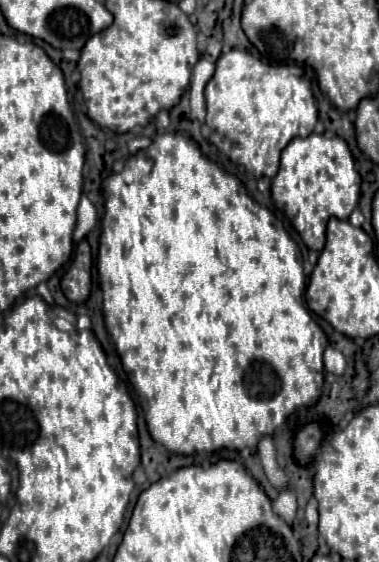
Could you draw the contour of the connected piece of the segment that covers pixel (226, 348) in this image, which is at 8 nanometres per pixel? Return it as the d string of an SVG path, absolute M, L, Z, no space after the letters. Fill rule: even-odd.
M157 134L153 138L153 144L147 148L147 150L141 150L137 152L135 156L131 156L125 164L125 170L119 172L119 174L113 174L105 180L103 184L103 190L107 194L107 200L105 200L105 214L103 214L103 220L101 220L101 240L99 240L99 256L97 256L97 270L99 270L99 280L101 280L101 290L103 290L103 310L105 310L105 326L107 326L107 332L111 334L111 338L115 338L115 348L121 356L121 364L123 364L123 370L127 372L129 376L129 382L133 384L135 392L138 396L139 402L145 402L145 420L147 420L147 428L149 428L149 434L151 438L165 446L169 452L173 454L183 454L183 456L189 456L189 454L195 454L195 452L217 452L217 450L243 450L243 448L251 448L253 452L257 450L257 444L263 436L271 436L277 428L281 428L285 424L285 420L299 408L311 408L319 402L321 398L321 390L323 390L323 384L325 384L325 374L323 374L323 352L325 348L329 346L329 340L325 336L325 332L311 320L309 316L309 310L305 308L305 302L303 302L303 292L305 292L305 274L303 274L303 260L301 260L301 252L299 252L299 246L293 242L293 238L287 234L287 230L283 228L283 224L263 206L259 206L245 190L245 186L231 174L225 174L221 168L217 168L213 162L209 162L201 152L199 152L199 146L187 138L187 136L181 136L181 134Z

